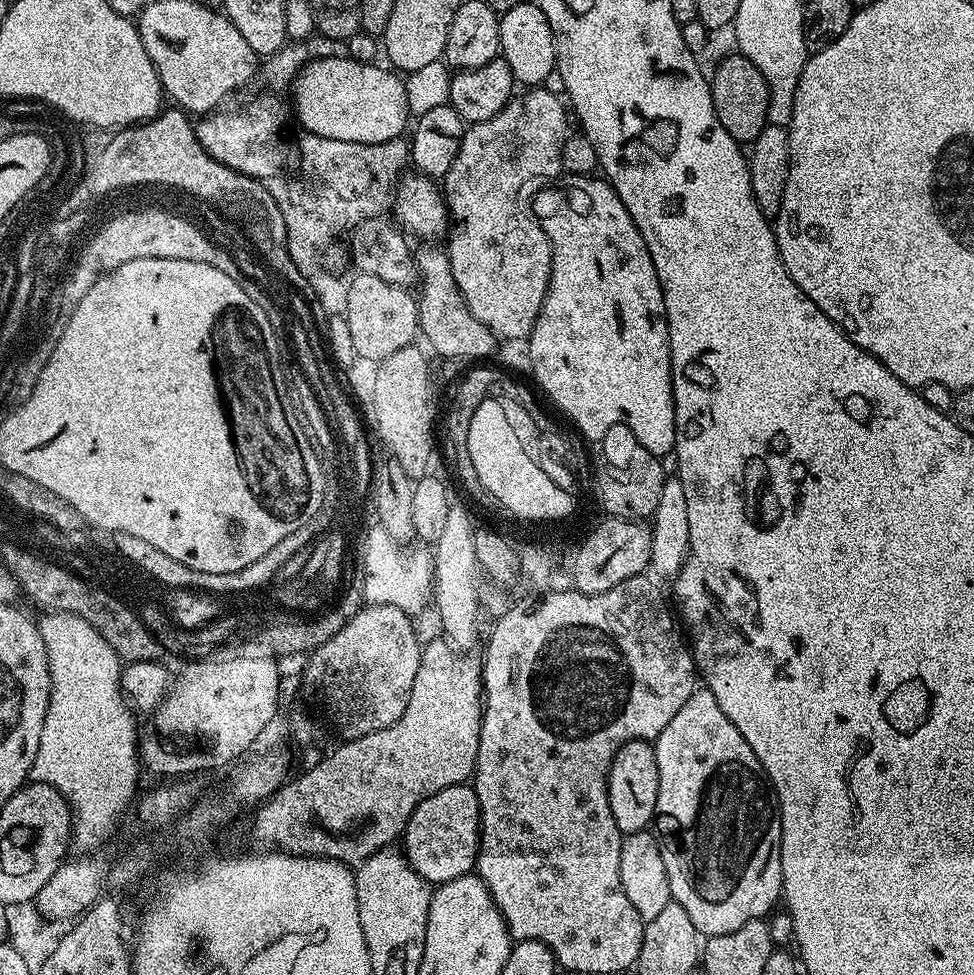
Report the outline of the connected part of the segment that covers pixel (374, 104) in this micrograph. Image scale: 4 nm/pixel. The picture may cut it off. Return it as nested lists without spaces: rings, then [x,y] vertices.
[[[324,55],[328,56],[321,60],[307,61],[290,85],[292,104],[296,107],[296,116],[304,127],[303,131],[321,135],[322,138],[356,143],[388,142],[395,136],[404,136],[410,124],[405,81],[395,71],[387,67],[380,68],[379,63],[363,64],[357,60],[349,60],[347,55]]]

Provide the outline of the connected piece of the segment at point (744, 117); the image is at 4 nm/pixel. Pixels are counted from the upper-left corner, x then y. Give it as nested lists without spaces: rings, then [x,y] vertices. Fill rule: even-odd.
[[[733,54],[721,58],[720,65],[710,72],[710,83],[714,114],[718,114],[718,122],[726,126],[726,134],[730,134],[730,138],[734,138],[737,144],[751,145],[758,134],[762,134],[762,130],[769,125],[766,78],[762,78],[758,66],[754,66],[750,58]]]

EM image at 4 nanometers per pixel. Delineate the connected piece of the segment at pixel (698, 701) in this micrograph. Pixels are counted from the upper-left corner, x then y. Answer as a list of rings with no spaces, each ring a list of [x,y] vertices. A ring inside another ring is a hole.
[[[703,686],[686,698],[686,706],[655,737],[654,747],[658,762],[654,832],[660,842],[673,901],[690,914],[690,922],[694,922],[704,938],[730,934],[730,930],[738,930],[746,922],[767,917],[777,907],[776,900],[778,904],[781,899],[784,879],[780,861],[780,809],[762,762],[758,762],[746,738],[738,734],[738,726],[722,714],[718,698]]]

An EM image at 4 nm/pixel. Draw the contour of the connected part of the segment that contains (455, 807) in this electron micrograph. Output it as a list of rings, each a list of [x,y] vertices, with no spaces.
[[[465,782],[446,786],[446,790],[438,790],[438,794],[430,794],[410,814],[408,824],[402,833],[402,853],[408,864],[432,886],[445,884],[459,876],[467,876],[475,869],[476,851],[480,848],[480,803],[475,787]]]

